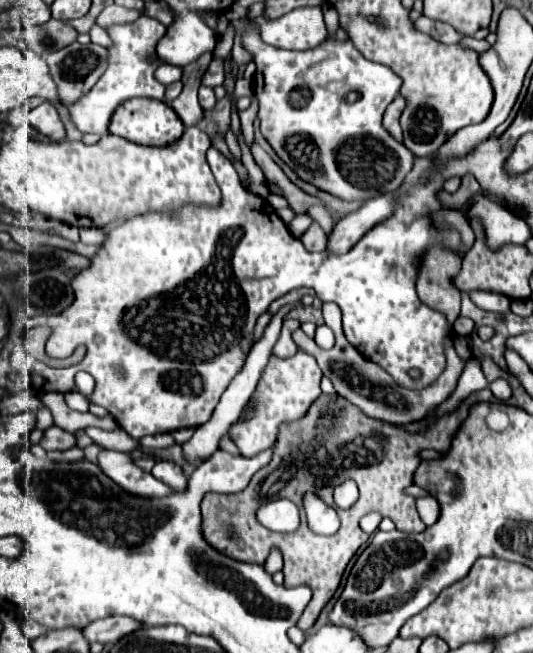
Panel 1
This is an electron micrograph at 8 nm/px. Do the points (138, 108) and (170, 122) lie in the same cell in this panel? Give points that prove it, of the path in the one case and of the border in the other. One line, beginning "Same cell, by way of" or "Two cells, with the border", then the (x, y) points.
Same cell, by way of (162, 123), (171, 125)

